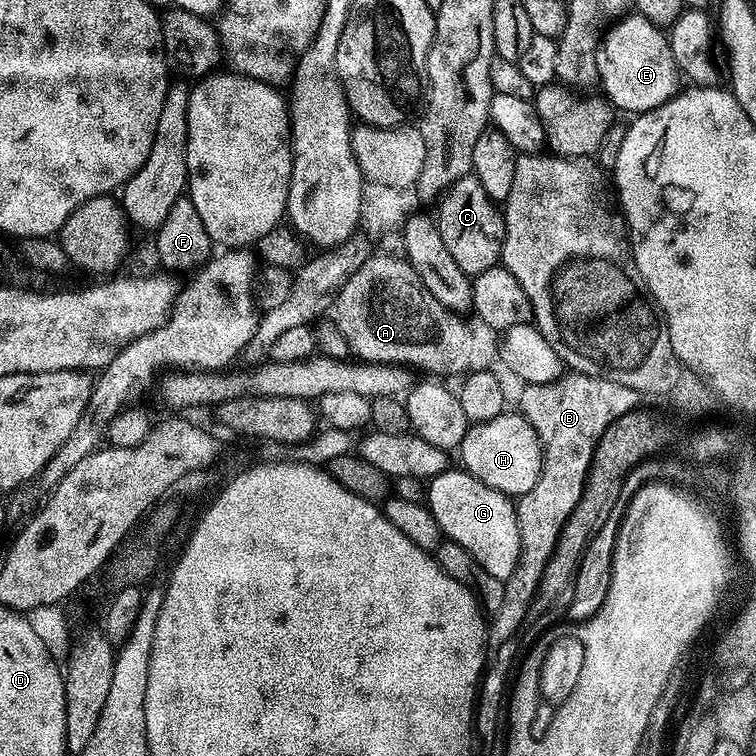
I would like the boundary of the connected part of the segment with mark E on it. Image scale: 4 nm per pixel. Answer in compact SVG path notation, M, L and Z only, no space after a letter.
M628 14L615 21L605 31L600 49L596 52L600 75L598 84L613 109L631 114L649 112L662 106L681 91L681 73L672 61L672 47L665 29L657 28L644 16Z

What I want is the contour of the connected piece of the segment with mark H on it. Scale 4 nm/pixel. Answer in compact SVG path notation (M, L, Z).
M505 410L490 422L472 424L462 438L458 455L464 463L461 465L474 478L494 490L505 492L510 498L519 498L530 491L534 482L538 482L544 461L544 449L540 447L534 426L516 410Z

